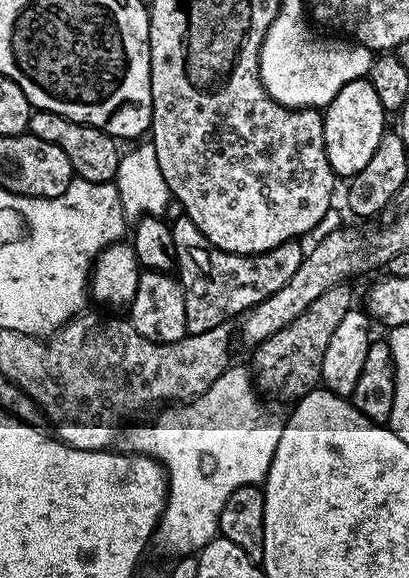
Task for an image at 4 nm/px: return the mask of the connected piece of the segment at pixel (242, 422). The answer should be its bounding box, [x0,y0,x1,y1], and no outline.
[119,366,282,554]

